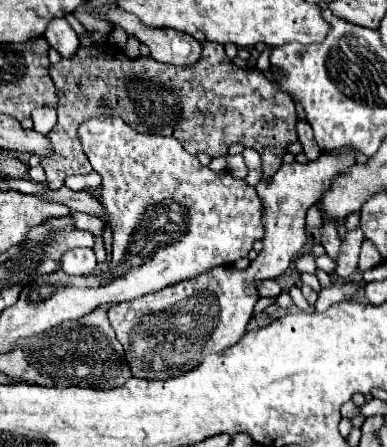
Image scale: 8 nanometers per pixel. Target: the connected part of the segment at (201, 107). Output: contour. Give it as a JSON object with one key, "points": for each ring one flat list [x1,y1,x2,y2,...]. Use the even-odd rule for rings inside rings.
{"points":[[204,43,200,61,194,63,194,65,190,65,190,67,174,67,174,65,158,63,158,61,154,61,152,57,128,59,128,57,124,57,122,53,116,53,116,49,110,49,110,47,104,47,104,45,92,47,92,49,78,49,70,59,62,59,60,63,50,65,50,77,52,77,52,81,54,81,54,85,56,85,56,91,58,91,58,123,56,123,54,129,48,133,52,155,44,157,40,165,42,165,44,171,46,171,46,183,48,183,48,187,54,189,54,191,60,189,60,187,64,185,64,179,66,179,68,175,88,175,92,171,90,162,84,157,84,153,82,153,82,149,80,149,80,141,78,141,78,137,76,137,76,129,78,129,78,125,80,125,82,121,86,121,86,119,90,119,90,117,94,117,94,115,114,115,114,117,122,117,130,127,134,127,136,131,142,131,142,133,170,135,170,137,178,139,178,141,186,147,186,151,190,151,192,155,196,155,196,153,208,153,210,157,218,157,218,155,226,155,226,151,228,151,228,147,230,147,232,143,244,143,244,147,256,149,256,151,260,153,260,157,262,157,262,177,264,177,264,179,270,179,270,175,272,175,274,171,278,171,278,167,282,165,282,155,286,153,286,151,284,151,286,145,298,141,298,137,296,137,296,121,298,121,298,119,296,119,296,111,294,111,294,101,292,101,292,97,286,95,286,91,282,91,280,87,276,87,272,81,268,83,268,79,266,79,262,73,258,73,258,69,240,69,240,67,236,67,236,65,228,59,228,55,224,53,224,47,218,45,218,43]]}

